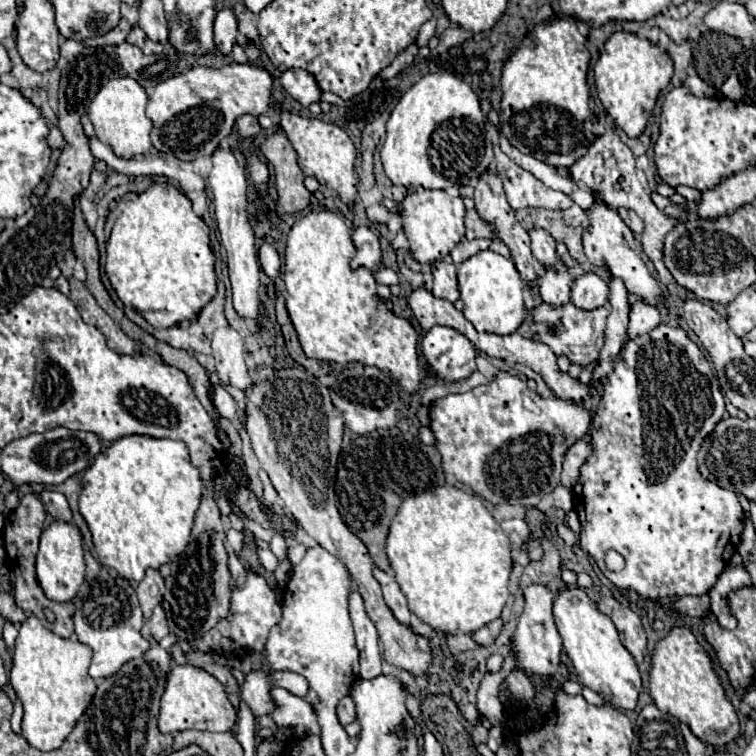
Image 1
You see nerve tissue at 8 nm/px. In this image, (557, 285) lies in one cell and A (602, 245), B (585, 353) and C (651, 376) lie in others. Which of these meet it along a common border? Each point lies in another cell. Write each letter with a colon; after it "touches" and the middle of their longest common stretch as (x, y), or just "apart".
A: apart
B: touches (555, 304)
C: apart

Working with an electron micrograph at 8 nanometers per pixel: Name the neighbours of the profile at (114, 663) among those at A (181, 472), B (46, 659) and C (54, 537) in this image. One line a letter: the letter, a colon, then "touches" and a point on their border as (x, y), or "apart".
A: touches (121, 576)
B: touches (91, 657)
C: touches (78, 591)

